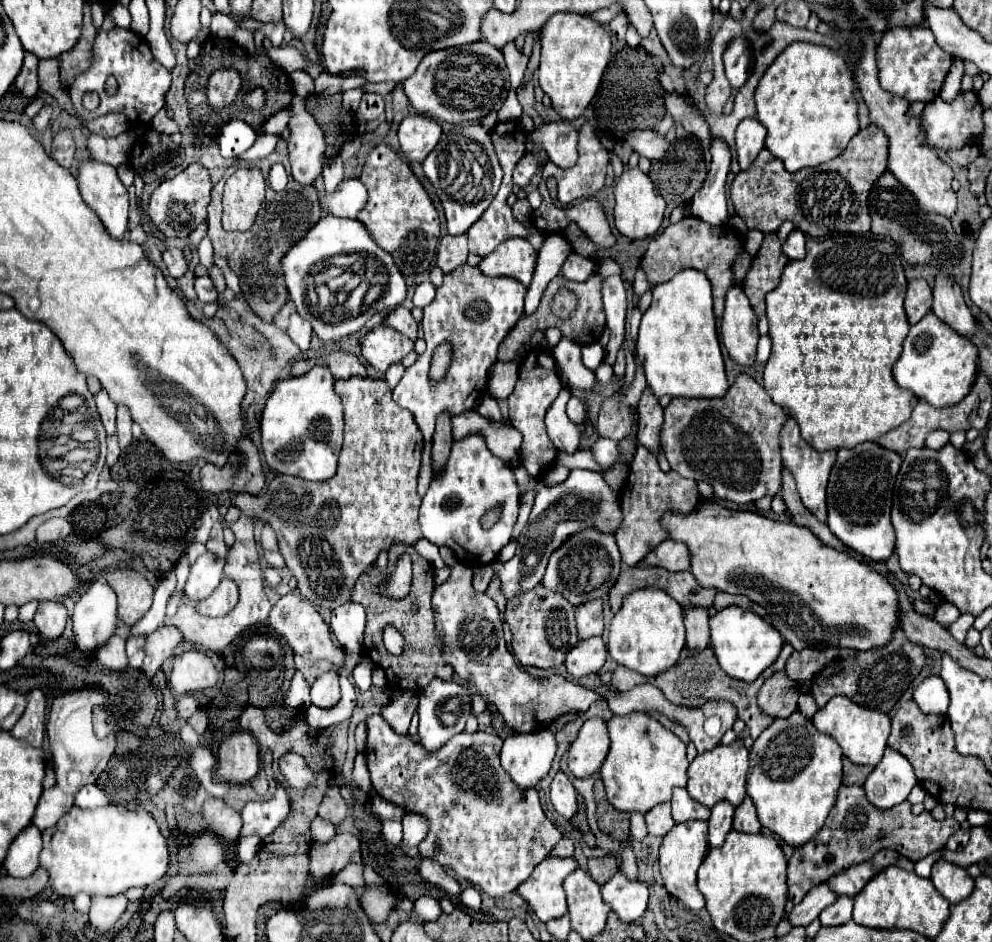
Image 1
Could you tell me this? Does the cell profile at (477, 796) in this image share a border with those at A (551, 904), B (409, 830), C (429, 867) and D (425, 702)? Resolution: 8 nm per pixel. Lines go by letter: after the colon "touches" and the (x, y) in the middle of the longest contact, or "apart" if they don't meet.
A: touches (532, 871)
B: touches (427, 826)
C: touches (436, 861)
D: touches (439, 746)

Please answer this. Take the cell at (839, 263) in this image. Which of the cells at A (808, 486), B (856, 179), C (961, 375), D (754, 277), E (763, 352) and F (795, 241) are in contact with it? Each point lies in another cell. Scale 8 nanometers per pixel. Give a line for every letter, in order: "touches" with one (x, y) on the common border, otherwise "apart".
A: touches (805, 440)
B: touches (837, 234)
C: touches (894, 365)
D: touches (774, 287)
E: touches (771, 346)
F: touches (805, 252)

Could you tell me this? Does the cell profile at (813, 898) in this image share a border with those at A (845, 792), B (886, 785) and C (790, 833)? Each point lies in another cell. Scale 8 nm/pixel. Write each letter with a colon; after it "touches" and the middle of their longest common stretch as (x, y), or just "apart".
A: touches (808, 891)
B: apart
C: apart

